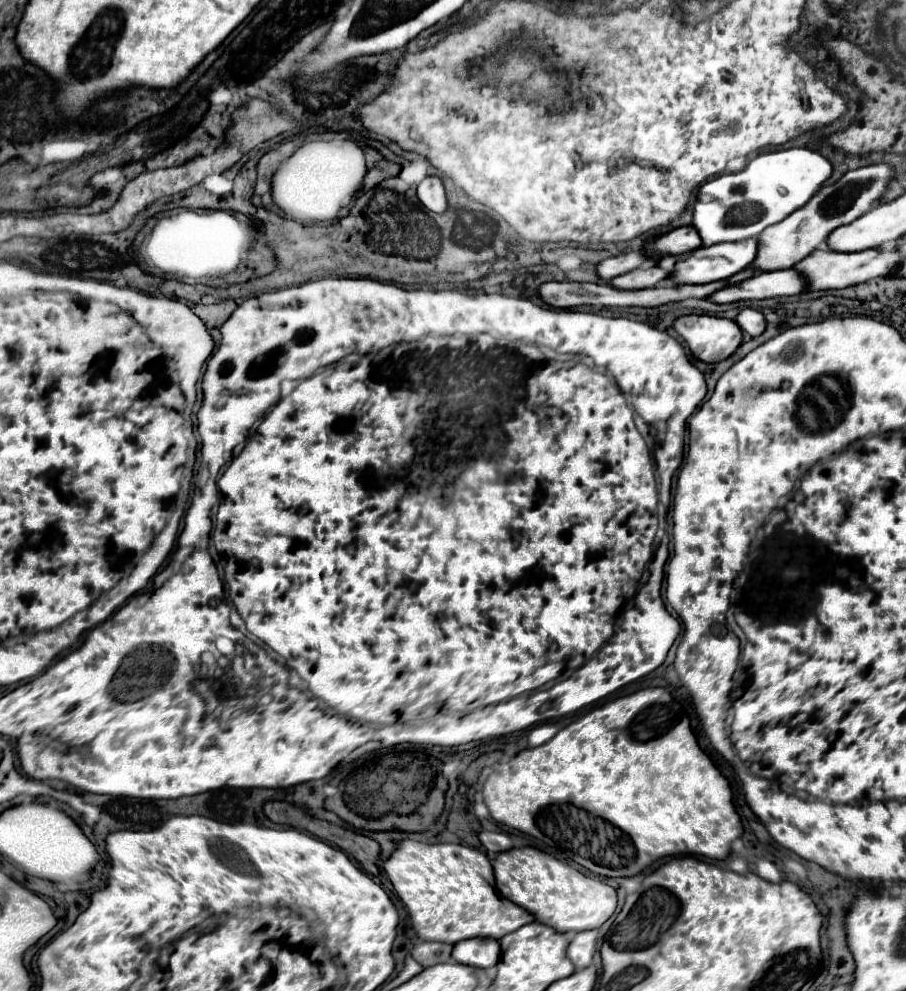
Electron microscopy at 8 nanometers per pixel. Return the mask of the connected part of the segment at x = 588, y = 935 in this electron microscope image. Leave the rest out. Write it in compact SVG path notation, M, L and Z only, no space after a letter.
M599 929L577 933L567 949L569 959L575 963L577 969L589 967L597 953L599 953Z

